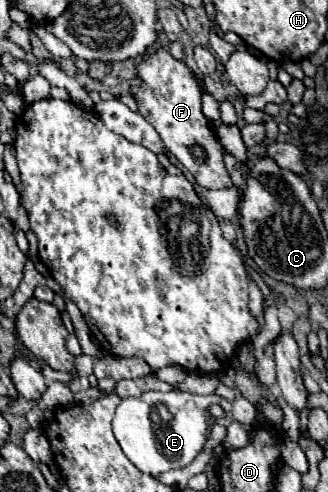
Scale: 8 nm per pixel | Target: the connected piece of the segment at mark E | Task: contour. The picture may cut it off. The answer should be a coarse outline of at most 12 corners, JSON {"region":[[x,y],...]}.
{"region":[[210,396],[124,398],[114,436],[158,476],[206,444]]}

